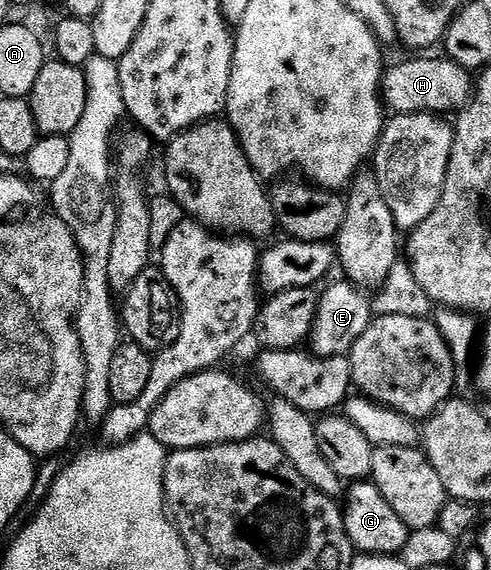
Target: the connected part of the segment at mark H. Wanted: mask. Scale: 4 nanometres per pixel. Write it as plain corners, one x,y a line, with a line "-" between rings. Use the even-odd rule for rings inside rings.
413,55
410,61
401,61
384,70
381,79
381,96
386,110
399,113
435,113
449,115
469,104
475,88
470,70
444,56

